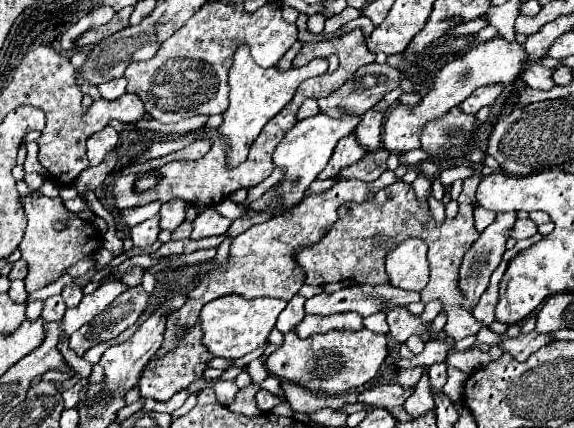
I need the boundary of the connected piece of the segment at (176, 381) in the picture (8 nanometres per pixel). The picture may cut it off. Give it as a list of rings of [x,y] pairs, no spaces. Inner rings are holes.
[[[196,325],[196,327],[186,331],[186,335],[180,339],[180,343],[174,351],[170,351],[168,355],[148,363],[146,373],[142,375],[142,379],[138,383],[140,395],[142,397],[152,397],[156,401],[168,401],[174,393],[188,387],[192,381],[200,379],[202,371],[206,369],[206,363],[212,359],[212,355],[206,351],[206,347],[202,347],[200,339],[202,339],[202,329],[200,329],[200,325]]]

